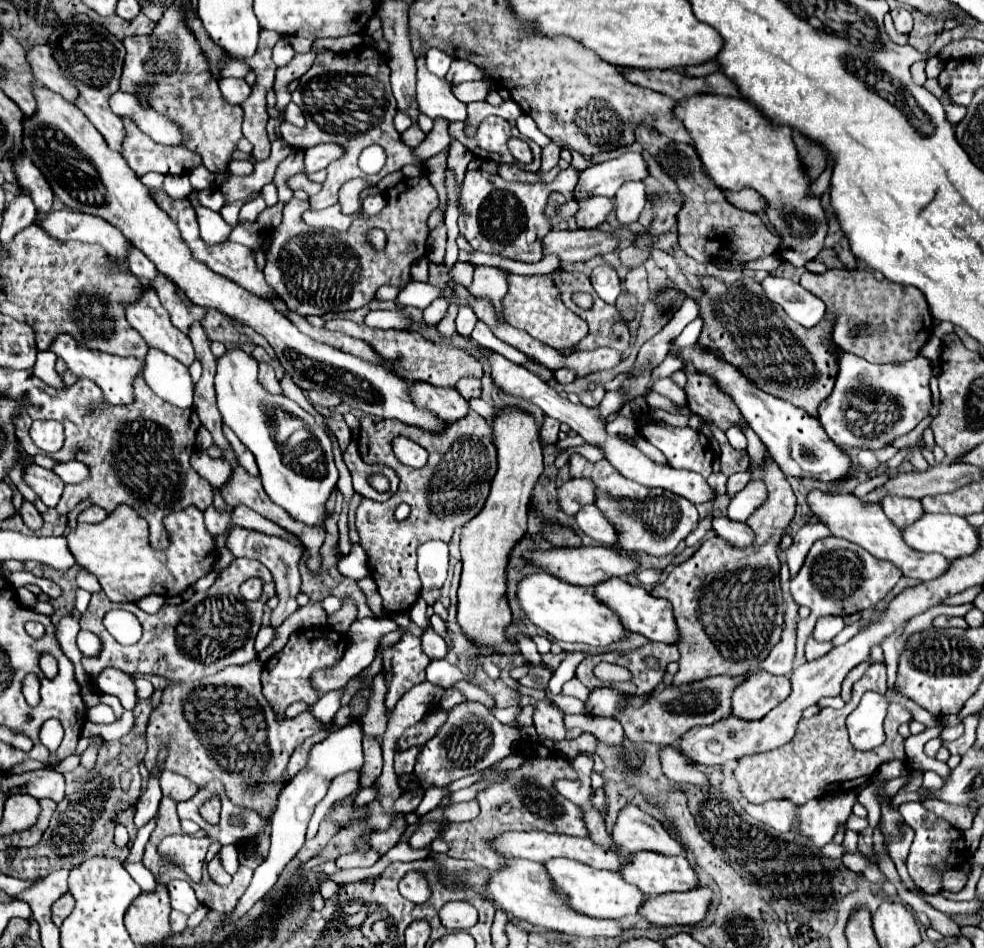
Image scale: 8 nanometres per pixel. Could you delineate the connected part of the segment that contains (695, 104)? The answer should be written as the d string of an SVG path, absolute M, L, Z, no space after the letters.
M702 93L700 97L678 101L672 111L688 131L706 173L720 189L740 191L752 187L768 199L772 207L766 213L784 239L782 247L788 249L788 253L780 253L780 259L794 267L804 267L806 261L812 261L826 237L826 213L818 197L806 197L810 183L792 143L792 131L786 127L772 127L754 105L740 97Z

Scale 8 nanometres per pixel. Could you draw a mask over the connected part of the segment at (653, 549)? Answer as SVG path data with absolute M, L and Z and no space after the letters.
M572 455L568 461L570 477L584 477L590 479L596 487L596 501L594 505L604 511L604 517L616 525L616 533L620 533L620 541L616 545L610 545L624 553L648 553L648 555L670 555L680 541L684 541L698 525L698 511L696 507L684 499L670 495L666 499L664 489L650 489L636 481L628 481L622 477L608 459L602 459L598 463L590 463L582 455Z

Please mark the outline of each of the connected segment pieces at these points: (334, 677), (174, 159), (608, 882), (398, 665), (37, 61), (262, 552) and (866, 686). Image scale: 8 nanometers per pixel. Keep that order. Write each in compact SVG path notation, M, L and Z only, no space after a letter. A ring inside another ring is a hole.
M364 617L354 621L348 631L350 647L346 649L344 657L336 667L314 673L312 685L320 689L322 695L332 689L344 687L352 677L356 677L360 671L364 671L372 663L374 653L380 647L380 637L398 628L390 618Z
M124 117L122 123L126 135L120 153L138 177L148 171L162 175L184 175L202 165L202 157L198 153L192 153L182 145L160 145L152 141L148 135L140 133L140 127L136 127L136 123L128 117Z
M552 859L544 863L554 891L566 897L566 903L576 911L584 913L586 917L600 917L600 919L620 919L626 913L636 913L638 907L644 901L644 895L634 885L626 883L620 875L614 871L600 871L592 869L584 863L572 861L572 859Z
M404 633L402 639L392 645L390 649L382 647L382 657L384 657L384 669L390 675L390 689L386 693L386 707L394 709L398 699L412 689L414 685L422 683L426 679L424 669L430 663L428 655L424 655L420 647L420 639ZM388 655L390 655L390 665L388 665Z
M34 45L26 51L28 65L32 69L32 75L36 77L36 83L60 93L66 101L74 101L78 91L66 77L62 77L56 61L52 59L52 49L48 45Z
M234 525L228 535L226 535L226 547L230 549L230 553L234 553L234 557L248 557L248 559L256 559L260 563L264 563L274 579L276 579L276 595L280 597L280 603L278 607L272 611L272 625L278 627L282 625L292 613L296 613L298 609L298 603L296 603L296 595L300 591L300 571L298 571L298 561L304 553L302 547L298 545L292 545L280 537L272 537L272 535L266 535L266 533L260 533L260 531L250 531L250 529L244 529L240 525Z
M874 663L864 677L854 683L850 701L842 709L820 709L816 715L810 719L802 719L798 723L798 731L794 739L778 749L766 751L766 753L756 753L748 757L738 759L738 767L734 771L738 783L740 783L740 793L752 803L760 805L766 803L768 799L784 799L788 797L792 803L802 805L814 797L822 797L828 793L828 787L834 787L836 783L854 783L854 785L864 785L870 781L870 777L876 773L876 769L882 763L888 763L892 759L906 759L904 753L904 739L898 735L898 727L906 721L912 719L912 715L898 707L892 705L888 707L884 731L886 731L886 741L882 747L872 749L872 751L856 751L850 741L848 741L848 729L846 729L846 717L850 711L856 709L860 697L864 691L876 691L884 693L886 691L886 665Z

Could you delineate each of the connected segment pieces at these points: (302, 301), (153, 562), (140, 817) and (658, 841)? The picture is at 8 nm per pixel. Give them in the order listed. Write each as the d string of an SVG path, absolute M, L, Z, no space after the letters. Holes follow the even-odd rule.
M426 175L414 177L414 179L402 179L396 187L388 189L388 205L370 219L358 219L352 223L352 227L344 233L334 229L314 229L304 223L302 203L286 203L282 213L282 223L268 233L264 233L266 239L270 239L268 253L266 253L266 281L272 285L276 295L280 295L286 305L300 313L300 315L326 315L326 313L338 313L338 311L352 311L360 309L362 305L370 303L374 299L374 293L382 285L396 285L406 287L410 281L410 265L418 257L426 255L426 237L428 227L426 219L428 215L438 207L438 193L428 181ZM370 227L380 227L386 231L386 249L384 251L372 251L372 247L366 241L366 231Z
M118 505L102 523L78 525L66 539L78 565L98 577L110 601L136 603L152 593L162 597L182 595L200 577L208 575L218 561L216 541L204 525L204 511L192 505L182 511L172 511L164 517L164 527L170 533L170 547L156 551L148 543L148 523L144 517L136 515L136 509L130 505Z
M150 775L150 783L146 793L138 799L136 803L136 815L134 815L134 831L140 831L158 811L158 801L162 797L160 785L158 785L158 775Z
M626 805L618 811L618 819L610 831L614 845L626 851L658 851L664 855L680 855L682 845L652 815L636 805Z

